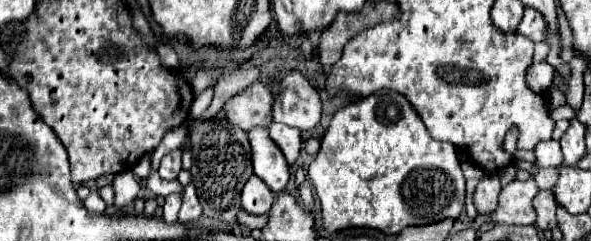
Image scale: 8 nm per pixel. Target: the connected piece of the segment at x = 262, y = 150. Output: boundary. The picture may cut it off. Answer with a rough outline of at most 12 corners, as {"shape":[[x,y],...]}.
{"shape":[[251,130],[255,174],[273,194],[289,182],[289,164],[269,130]]}

